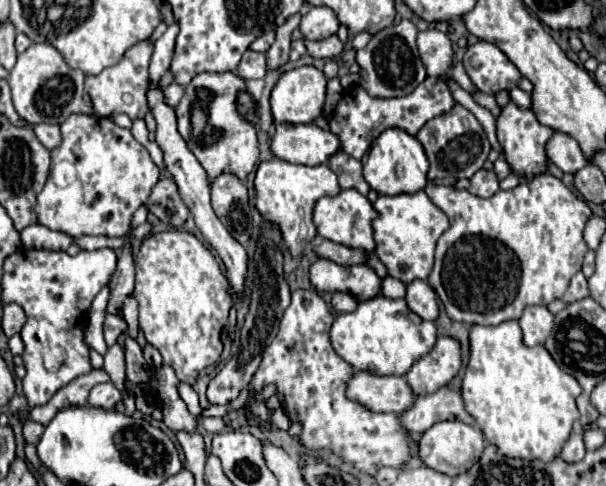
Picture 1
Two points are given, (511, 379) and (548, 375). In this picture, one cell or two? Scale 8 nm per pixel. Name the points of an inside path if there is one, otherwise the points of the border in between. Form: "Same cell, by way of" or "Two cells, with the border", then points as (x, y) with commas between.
Same cell, by way of (547, 386)

